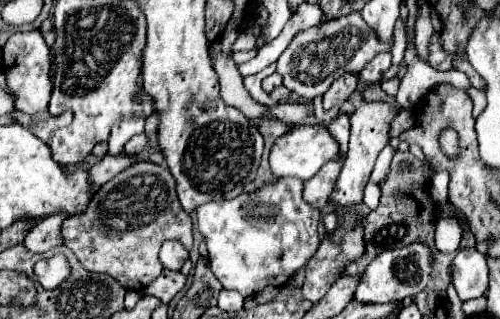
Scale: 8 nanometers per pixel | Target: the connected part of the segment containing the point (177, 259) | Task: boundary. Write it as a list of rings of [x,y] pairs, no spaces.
[[[166,241],[160,247],[160,263],[164,269],[180,271],[186,259],[188,259],[188,251],[178,241]]]

